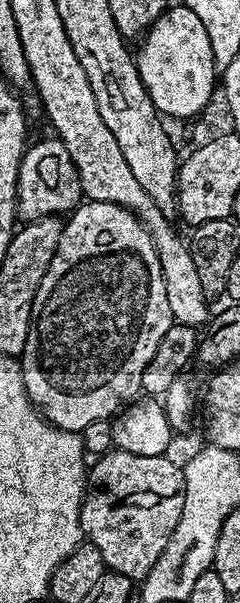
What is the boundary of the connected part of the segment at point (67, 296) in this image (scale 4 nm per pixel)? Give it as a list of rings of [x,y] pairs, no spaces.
[[[83,202],[69,212],[68,218],[62,224],[60,245],[52,257],[52,265],[48,265],[48,273],[44,273],[44,281],[40,281],[40,289],[36,289],[36,297],[32,305],[33,321],[28,329],[28,341],[24,345],[20,362],[24,389],[28,397],[42,416],[54,427],[62,431],[77,431],[79,433],[92,421],[110,419],[118,414],[123,405],[129,405],[139,398],[142,391],[144,369],[148,369],[148,361],[152,361],[152,353],[156,353],[156,345],[168,333],[172,326],[170,310],[168,309],[168,293],[164,289],[164,277],[160,269],[160,261],[156,257],[156,249],[152,245],[152,237],[146,232],[146,226],[138,220],[128,209],[111,203]]]

